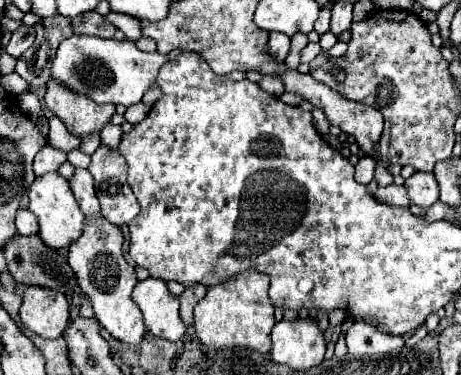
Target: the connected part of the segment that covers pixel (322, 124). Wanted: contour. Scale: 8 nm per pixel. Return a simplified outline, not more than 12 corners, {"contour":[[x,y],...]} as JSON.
{"contour":[[316,108],[312,115],[317,130],[329,134],[331,125],[323,111]]}

